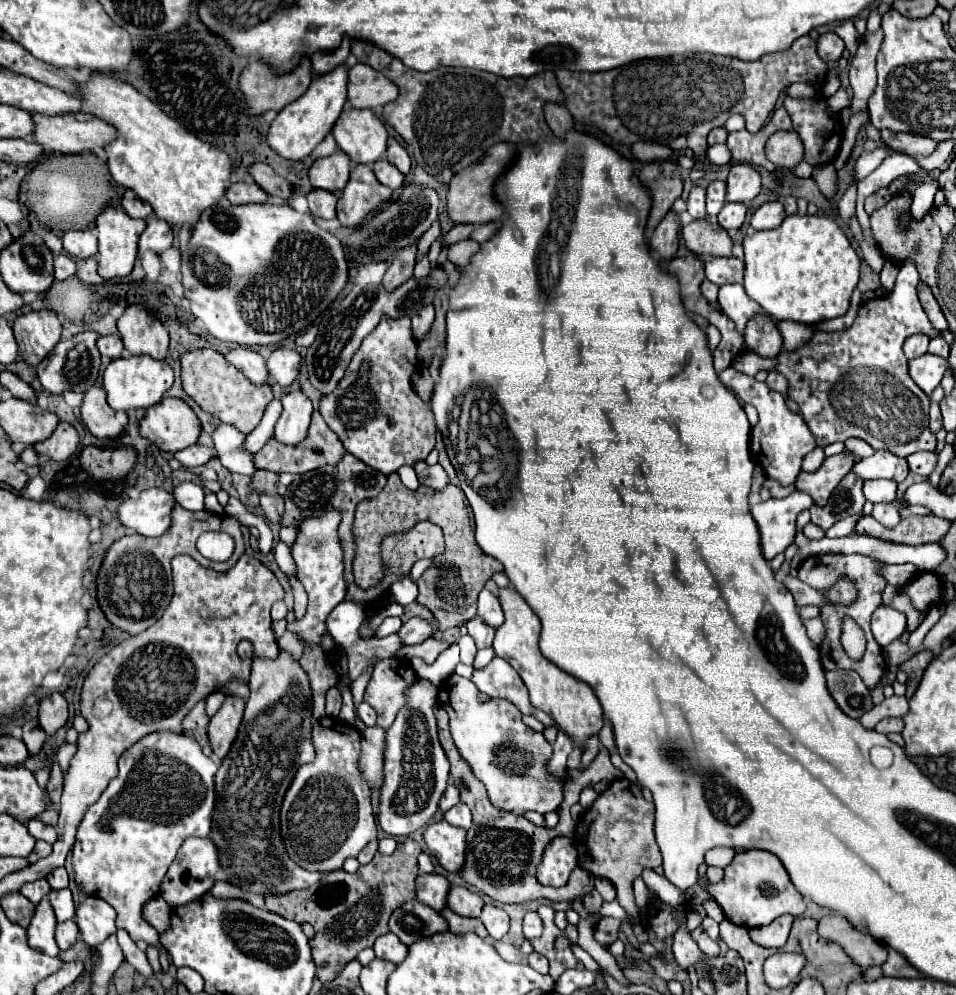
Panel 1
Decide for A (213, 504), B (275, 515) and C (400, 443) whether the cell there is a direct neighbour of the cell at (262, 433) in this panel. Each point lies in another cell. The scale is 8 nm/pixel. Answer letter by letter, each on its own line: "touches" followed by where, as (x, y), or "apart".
A: apart
B: apart
C: apart

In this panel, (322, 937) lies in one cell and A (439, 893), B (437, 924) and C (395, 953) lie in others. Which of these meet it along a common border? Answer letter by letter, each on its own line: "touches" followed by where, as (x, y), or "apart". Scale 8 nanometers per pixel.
A: touches (415, 885)
B: touches (394, 910)
C: touches (378, 937)

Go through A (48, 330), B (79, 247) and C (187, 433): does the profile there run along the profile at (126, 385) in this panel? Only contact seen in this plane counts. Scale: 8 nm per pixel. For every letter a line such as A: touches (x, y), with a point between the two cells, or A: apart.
A: apart
B: apart
C: touches (156, 403)

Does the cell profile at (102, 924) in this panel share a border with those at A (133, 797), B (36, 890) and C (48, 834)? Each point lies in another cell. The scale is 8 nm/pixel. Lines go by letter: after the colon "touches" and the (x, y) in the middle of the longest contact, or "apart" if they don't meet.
A: touches (110, 906)
B: apart
C: apart

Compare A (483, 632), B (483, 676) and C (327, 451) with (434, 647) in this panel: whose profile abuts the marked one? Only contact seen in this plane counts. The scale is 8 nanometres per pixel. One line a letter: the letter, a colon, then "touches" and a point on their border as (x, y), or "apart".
A: apart
B: apart
C: apart

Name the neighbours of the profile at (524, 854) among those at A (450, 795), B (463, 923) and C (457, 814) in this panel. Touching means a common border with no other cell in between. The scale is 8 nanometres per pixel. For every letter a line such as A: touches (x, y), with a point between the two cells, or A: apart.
A: touches (457, 787)
B: apart
C: touches (470, 812)

